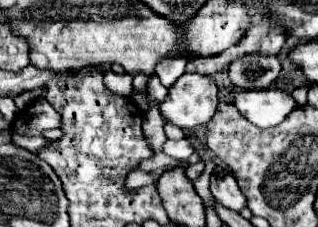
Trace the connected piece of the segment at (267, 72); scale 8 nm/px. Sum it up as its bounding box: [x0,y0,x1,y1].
[228,55,280,89]

